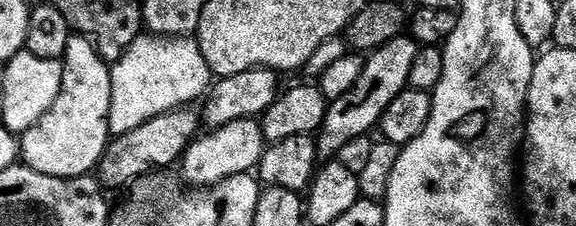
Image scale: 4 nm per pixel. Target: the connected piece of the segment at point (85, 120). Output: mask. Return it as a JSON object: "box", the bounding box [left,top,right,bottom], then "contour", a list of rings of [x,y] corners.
{"box":[19,35,112,177],"contour":[[[79,35],[70,37],[62,64],[64,78],[58,99],[54,99],[50,111],[19,138],[19,156],[29,169],[42,175],[87,177],[99,166],[108,149],[112,71],[109,62],[101,59],[95,45]]]}

